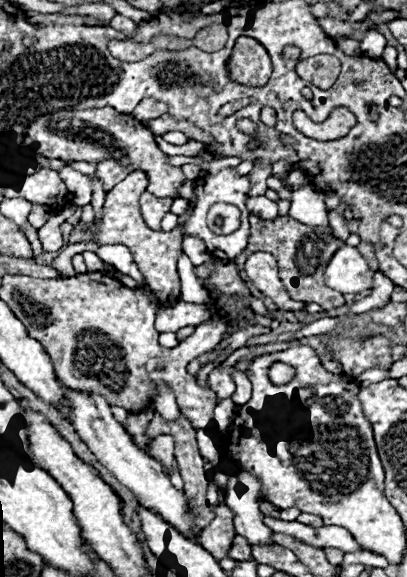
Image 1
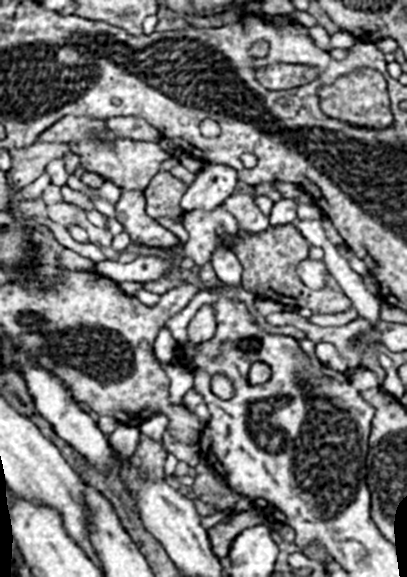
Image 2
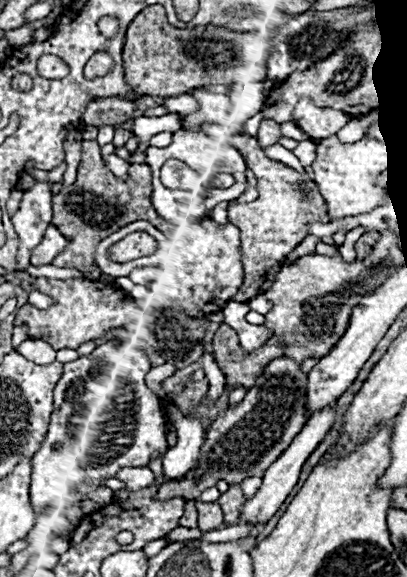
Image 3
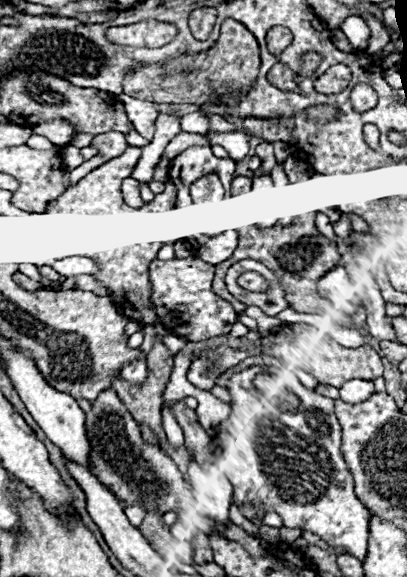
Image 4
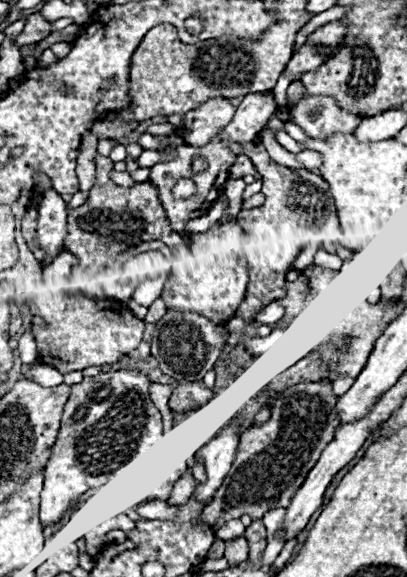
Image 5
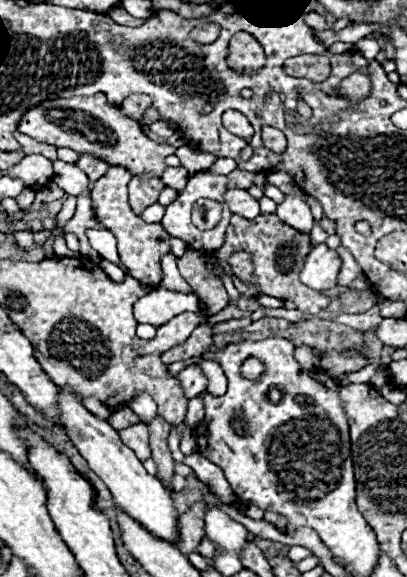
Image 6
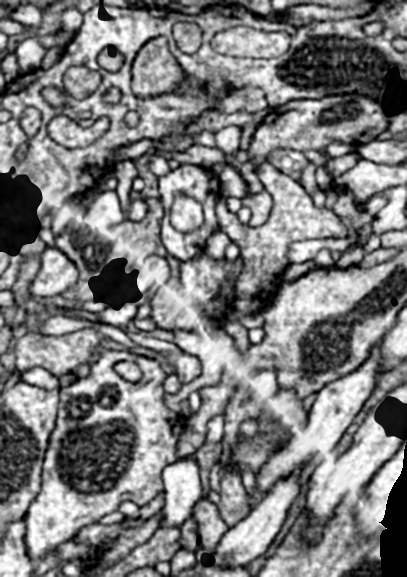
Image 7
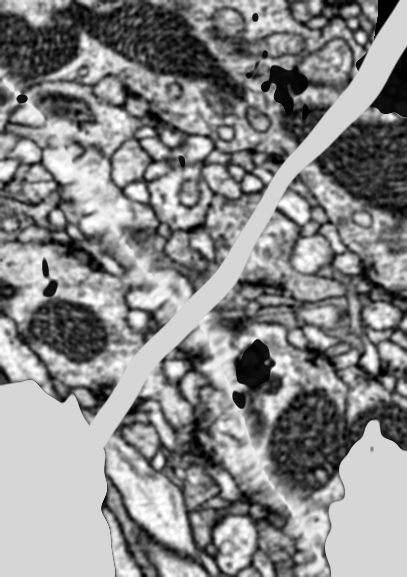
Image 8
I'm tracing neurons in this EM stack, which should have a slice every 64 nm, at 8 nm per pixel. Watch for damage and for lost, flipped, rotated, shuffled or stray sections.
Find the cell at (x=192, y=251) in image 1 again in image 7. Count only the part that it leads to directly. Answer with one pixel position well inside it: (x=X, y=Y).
(x=215, y=246)

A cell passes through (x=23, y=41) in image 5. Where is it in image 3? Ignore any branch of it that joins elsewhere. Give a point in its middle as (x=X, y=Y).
(x=13, y=16)

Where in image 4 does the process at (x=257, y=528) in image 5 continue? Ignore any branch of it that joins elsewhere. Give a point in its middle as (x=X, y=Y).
(x=160, y=537)

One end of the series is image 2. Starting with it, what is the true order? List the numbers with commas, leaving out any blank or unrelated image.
2, 8, 6, 1, 7, 4, 3, 5

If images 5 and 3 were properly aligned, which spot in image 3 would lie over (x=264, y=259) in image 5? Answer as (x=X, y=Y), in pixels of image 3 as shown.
(x=264, y=253)

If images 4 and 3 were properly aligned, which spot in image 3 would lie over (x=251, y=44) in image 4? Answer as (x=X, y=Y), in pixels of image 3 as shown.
(x=135, y=30)

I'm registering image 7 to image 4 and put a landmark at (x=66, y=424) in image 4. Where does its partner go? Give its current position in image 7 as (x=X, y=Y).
(x=334, y=411)

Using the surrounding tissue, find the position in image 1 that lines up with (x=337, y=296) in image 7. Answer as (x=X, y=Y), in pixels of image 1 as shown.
(x=80, y=306)

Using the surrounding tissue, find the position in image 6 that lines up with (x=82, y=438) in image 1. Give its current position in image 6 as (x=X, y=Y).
(x=55, y=424)

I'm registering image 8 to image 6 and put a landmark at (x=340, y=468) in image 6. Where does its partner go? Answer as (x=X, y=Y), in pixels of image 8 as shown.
(x=336, y=453)

